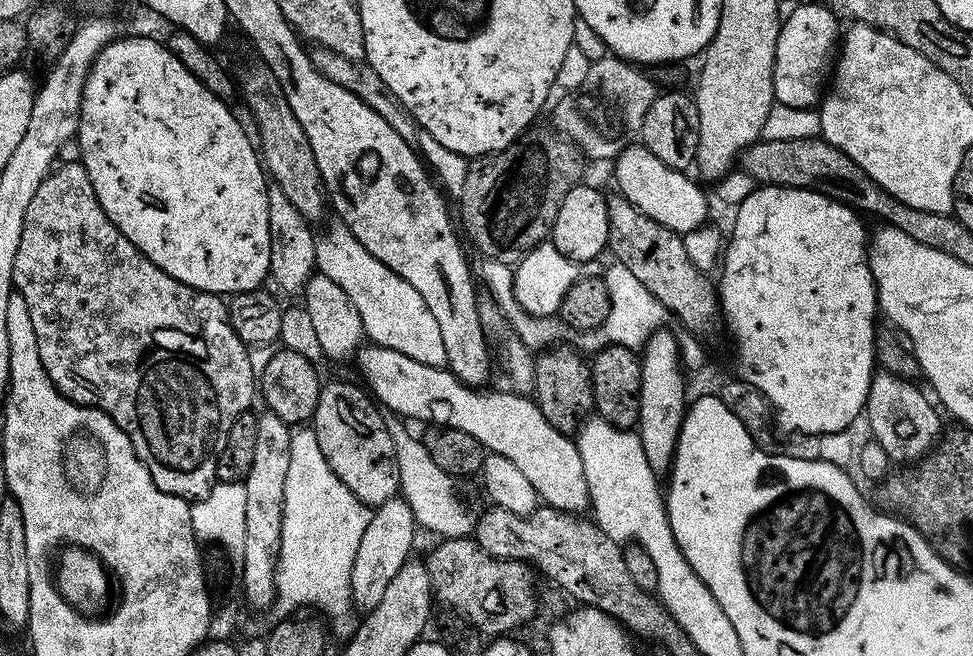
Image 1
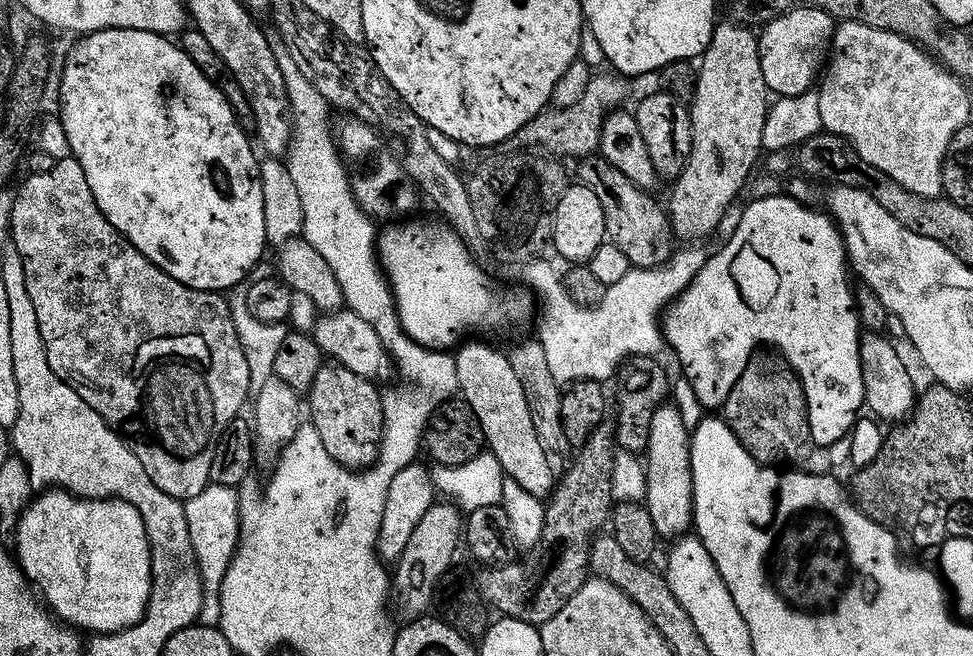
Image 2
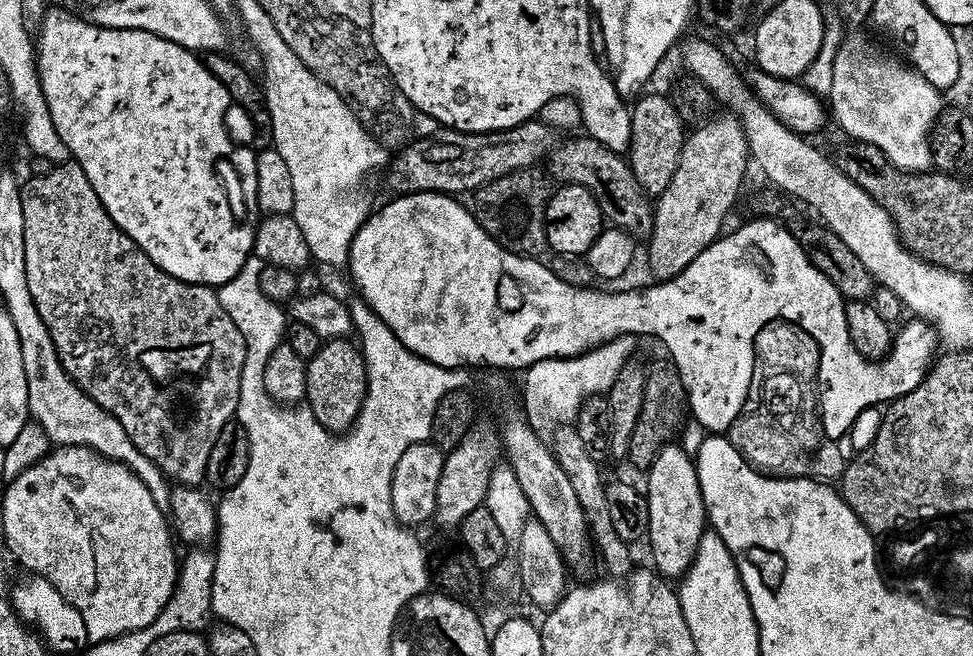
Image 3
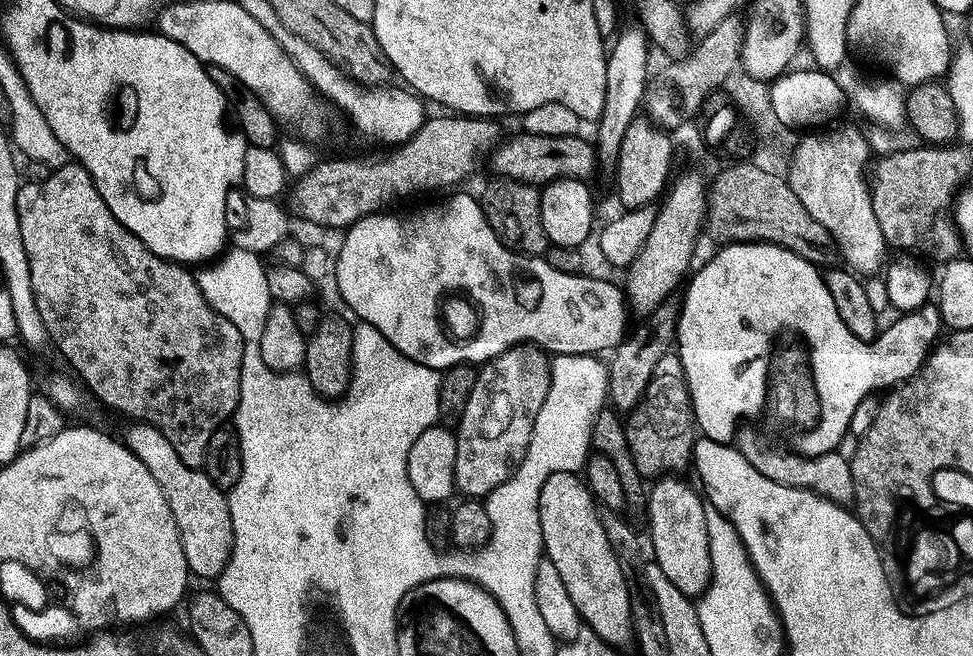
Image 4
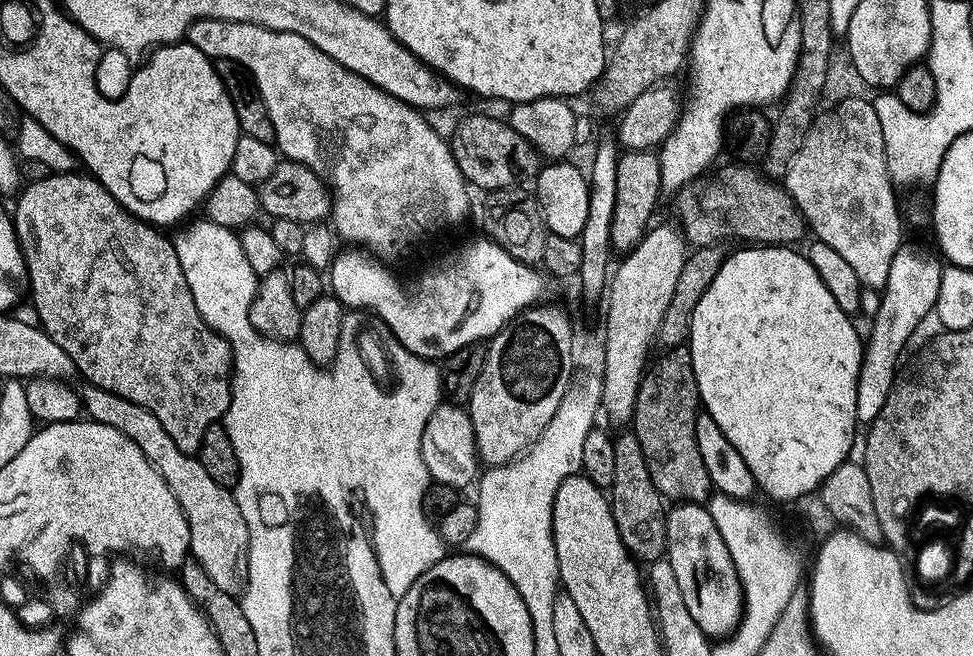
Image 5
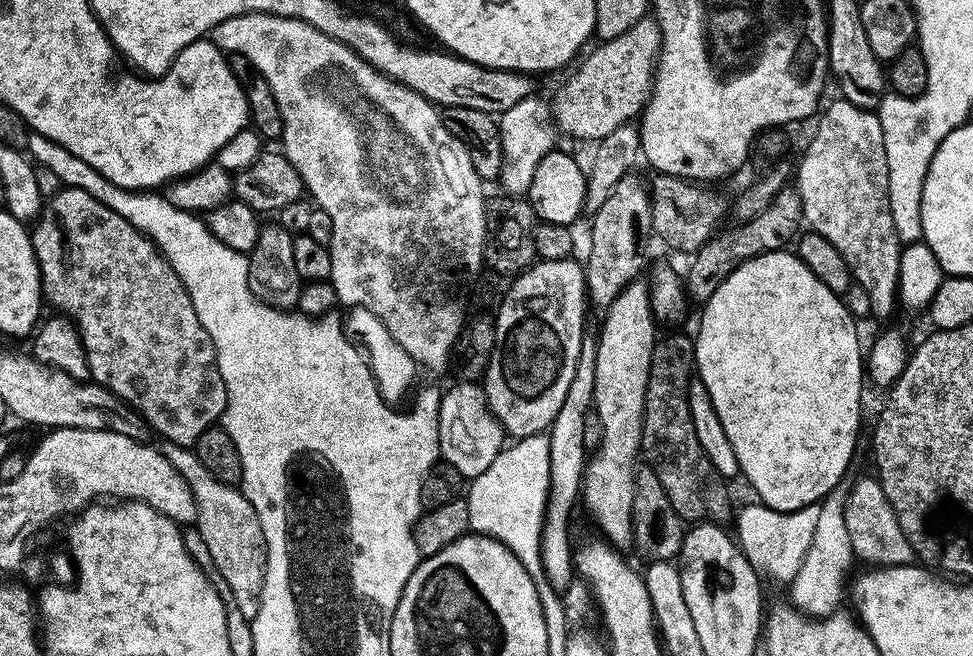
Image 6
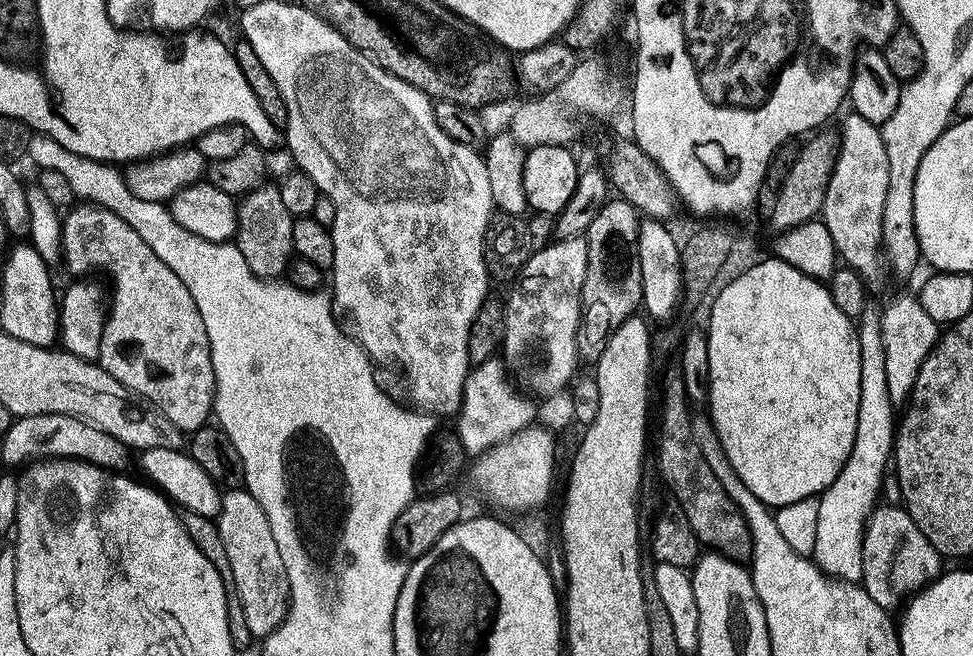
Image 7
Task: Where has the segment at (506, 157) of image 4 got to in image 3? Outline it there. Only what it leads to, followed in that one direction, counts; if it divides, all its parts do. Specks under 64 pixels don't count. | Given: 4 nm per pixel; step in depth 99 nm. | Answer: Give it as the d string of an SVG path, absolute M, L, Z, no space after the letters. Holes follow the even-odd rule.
M576 136L573 140L561 139L547 157L546 168L553 181L560 184L577 184L590 190L590 194L594 194L594 198L598 202L600 213L604 215L605 221L611 227L620 228L633 238L640 238L640 236L644 238L651 233L653 201L642 190L642 186L638 186L638 178L634 178L627 159L621 153L610 150L603 139L595 140L592 136Z

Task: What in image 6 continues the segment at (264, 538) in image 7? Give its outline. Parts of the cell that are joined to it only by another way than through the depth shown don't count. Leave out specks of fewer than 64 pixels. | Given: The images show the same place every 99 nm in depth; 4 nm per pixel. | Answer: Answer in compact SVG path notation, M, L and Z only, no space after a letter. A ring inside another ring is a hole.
M165 443L162 451L170 462L170 466L174 466L178 470L178 474L182 474L182 478L192 488L192 493L196 499L195 531L200 533L200 540L204 544L206 556L212 559L213 566L220 571L220 576L224 579L225 586L228 587L229 593L227 592L227 595L230 600L230 595L232 595L231 603L238 610L242 610L245 618L253 621L259 610L260 591L264 585L265 557L264 535L254 506L246 499L239 487L218 482L218 478L214 478L214 474L210 474L210 470L206 470L206 466L202 466L202 462L196 457L196 453L191 447L183 448L177 444Z

